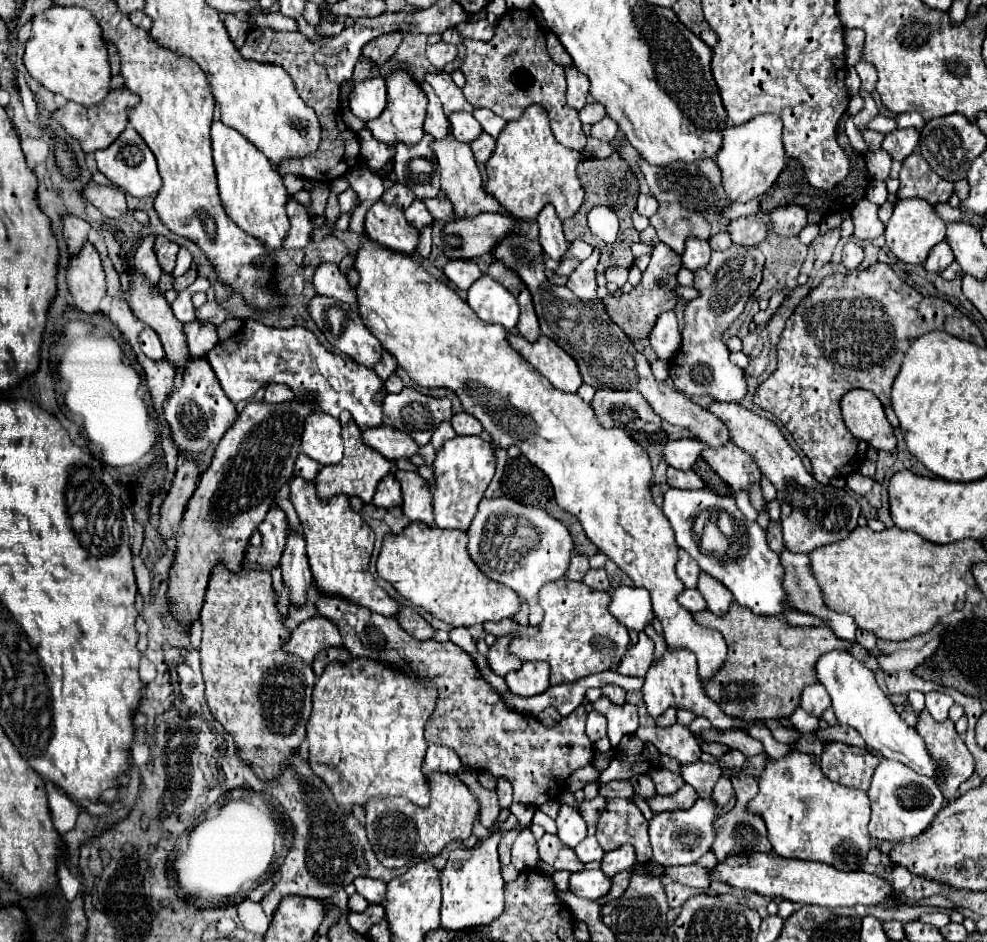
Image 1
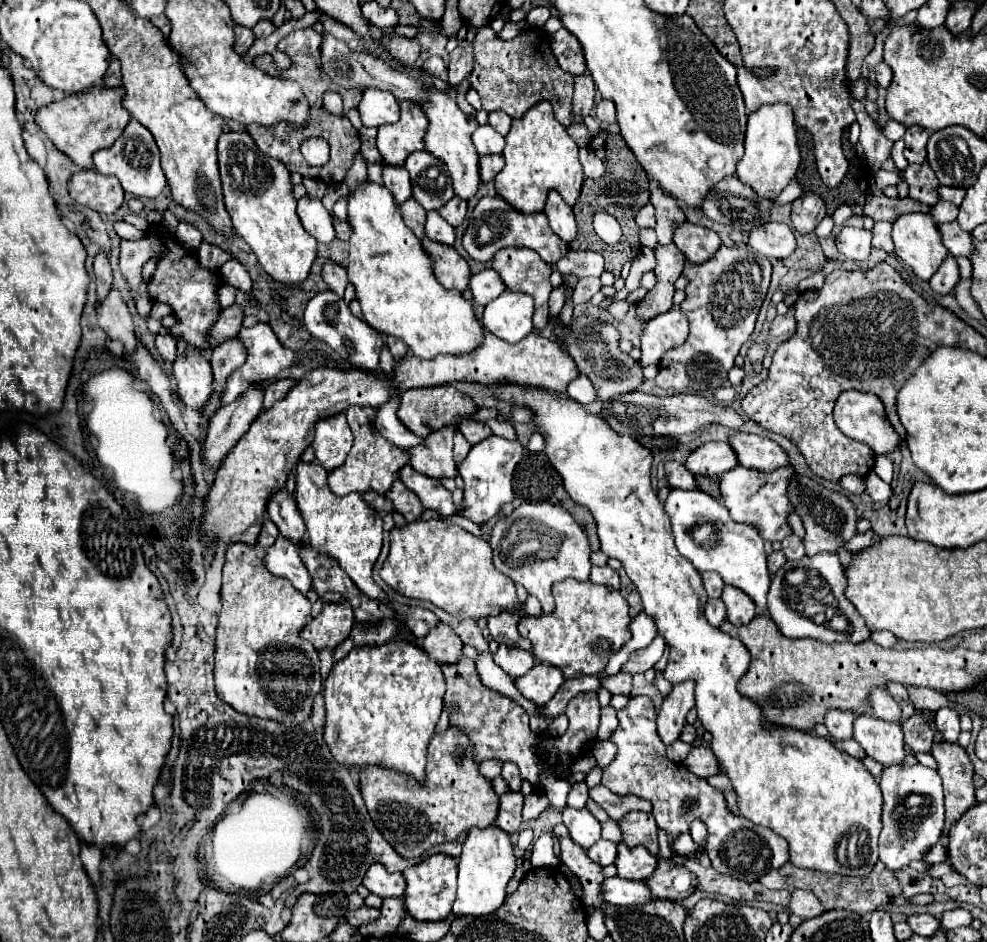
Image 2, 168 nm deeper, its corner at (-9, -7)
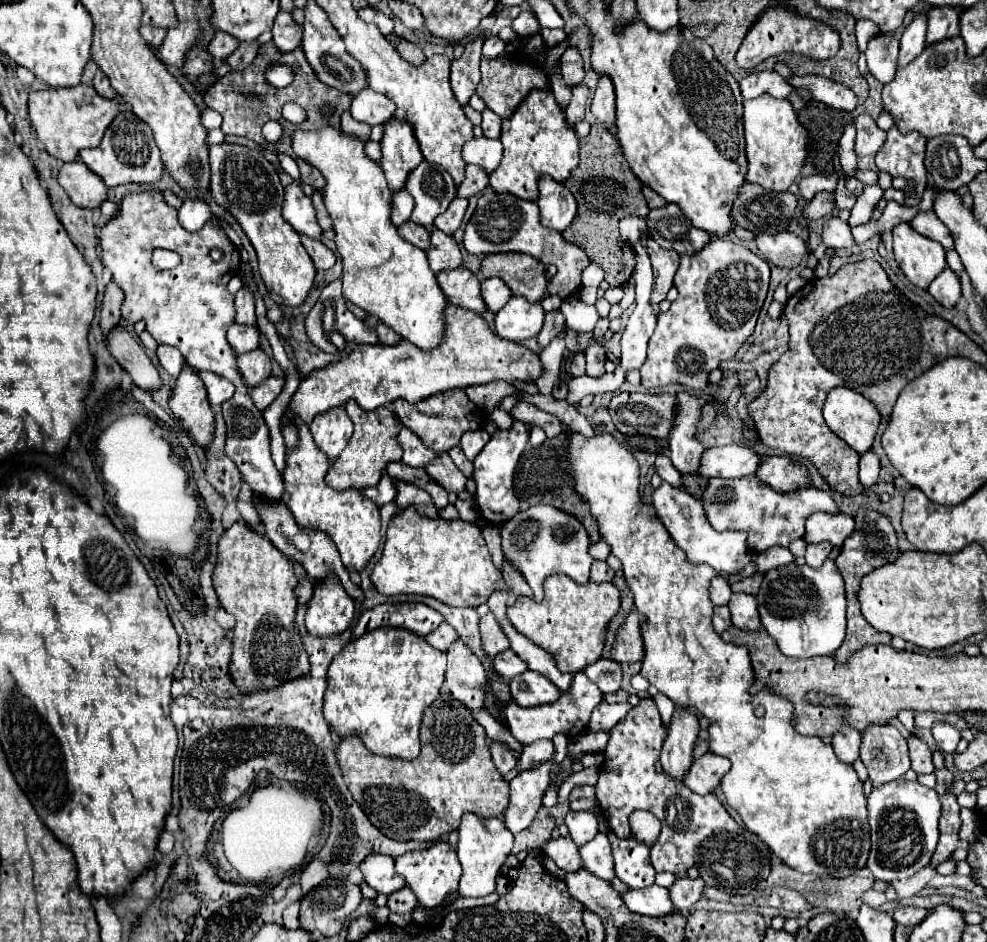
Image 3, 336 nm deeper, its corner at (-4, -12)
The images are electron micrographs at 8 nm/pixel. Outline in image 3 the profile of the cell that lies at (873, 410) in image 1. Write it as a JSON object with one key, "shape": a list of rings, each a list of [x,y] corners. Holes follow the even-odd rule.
{"shape":[[[835,387],[829,391],[823,417],[829,429],[841,437],[857,453],[871,451],[881,415],[875,405],[847,387]]]}

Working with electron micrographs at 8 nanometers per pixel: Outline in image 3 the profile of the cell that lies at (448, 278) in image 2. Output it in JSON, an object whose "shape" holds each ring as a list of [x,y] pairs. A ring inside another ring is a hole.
{"shape":[[[459,267],[459,269],[451,269],[451,271],[441,271],[441,273],[437,273],[437,283],[443,289],[449,303],[475,311],[475,313],[487,311],[485,303],[481,299],[479,281],[469,269]]]}

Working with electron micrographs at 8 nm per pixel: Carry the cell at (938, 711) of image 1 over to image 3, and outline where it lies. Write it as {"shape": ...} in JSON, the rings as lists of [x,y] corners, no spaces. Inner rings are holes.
{"shape":[[[941,721],[933,725],[931,733],[933,733],[933,737],[935,737],[937,745],[939,745],[939,751],[943,751],[943,753],[953,753],[957,743],[959,743],[959,739],[961,739],[959,731],[953,725],[941,723]]]}

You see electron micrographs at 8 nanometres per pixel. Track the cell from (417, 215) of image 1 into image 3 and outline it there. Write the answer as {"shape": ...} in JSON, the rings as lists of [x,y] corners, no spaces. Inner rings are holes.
{"shape":[[[439,229],[431,231],[431,245],[427,257],[435,273],[439,273],[441,269],[455,269],[461,265],[461,251],[457,241]]]}

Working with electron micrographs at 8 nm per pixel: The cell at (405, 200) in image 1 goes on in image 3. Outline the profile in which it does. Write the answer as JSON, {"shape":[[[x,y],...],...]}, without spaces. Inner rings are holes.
{"shape":[[[405,221],[401,227],[399,227],[399,235],[405,239],[405,241],[411,241],[413,245],[417,245],[419,249],[425,249],[429,247],[429,231],[419,225],[419,223],[413,223],[413,221]]]}

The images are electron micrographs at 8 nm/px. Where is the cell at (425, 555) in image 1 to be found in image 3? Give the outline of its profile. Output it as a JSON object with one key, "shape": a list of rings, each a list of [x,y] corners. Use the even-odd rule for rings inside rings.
{"shape":[[[407,507],[405,511],[397,513],[391,519],[385,535],[383,555],[371,573],[371,581],[381,595],[409,595],[409,593],[427,595],[449,607],[473,607],[473,609],[487,603],[489,595],[495,593],[497,589],[507,591],[503,575],[495,569],[485,539],[481,535],[481,529],[477,525],[465,523],[461,519],[457,521],[429,519],[425,515],[419,515],[413,507]]]}

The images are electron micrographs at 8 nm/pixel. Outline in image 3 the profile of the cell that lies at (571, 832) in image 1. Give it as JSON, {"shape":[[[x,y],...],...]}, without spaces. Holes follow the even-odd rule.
{"shape":[[[569,811],[565,815],[565,825],[567,825],[569,835],[577,847],[583,847],[599,833],[597,831],[597,817],[587,811],[577,811],[577,813]]]}

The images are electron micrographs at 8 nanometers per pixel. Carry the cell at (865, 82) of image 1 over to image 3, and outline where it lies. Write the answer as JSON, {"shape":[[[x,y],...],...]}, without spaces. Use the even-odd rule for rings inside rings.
{"shape":[[[877,35],[869,41],[867,47],[867,67],[871,75],[881,83],[887,85],[895,77],[897,69],[897,55],[899,55],[899,41],[895,37]]]}

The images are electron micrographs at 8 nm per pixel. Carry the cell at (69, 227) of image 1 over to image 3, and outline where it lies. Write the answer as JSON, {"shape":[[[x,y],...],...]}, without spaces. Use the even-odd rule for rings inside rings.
{"shape":[[[111,279],[105,287],[103,293],[103,301],[101,301],[101,331],[109,333],[111,327],[115,327],[121,321],[121,301],[123,301],[123,293],[119,289],[119,285]]]}

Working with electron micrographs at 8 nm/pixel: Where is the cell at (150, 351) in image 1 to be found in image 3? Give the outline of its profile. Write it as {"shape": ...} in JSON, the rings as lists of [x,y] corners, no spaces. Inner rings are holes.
{"shape":[[[159,345],[157,347],[157,359],[161,363],[161,367],[171,375],[171,377],[177,377],[185,365],[185,359],[181,357],[179,349],[171,347],[171,345]]]}

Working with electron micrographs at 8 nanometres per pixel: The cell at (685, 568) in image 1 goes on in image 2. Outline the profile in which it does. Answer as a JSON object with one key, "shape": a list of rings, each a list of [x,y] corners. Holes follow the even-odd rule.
{"shape":[[[702,572],[702,580],[704,580],[706,592],[708,592],[710,598],[720,598],[722,596],[724,580],[716,572]]]}

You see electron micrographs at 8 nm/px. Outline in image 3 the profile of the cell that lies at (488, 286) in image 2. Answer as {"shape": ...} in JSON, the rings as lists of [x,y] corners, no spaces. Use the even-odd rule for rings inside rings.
{"shape":[[[491,277],[481,283],[481,295],[487,311],[497,313],[511,299],[511,289],[507,289],[507,285],[499,277]]]}

